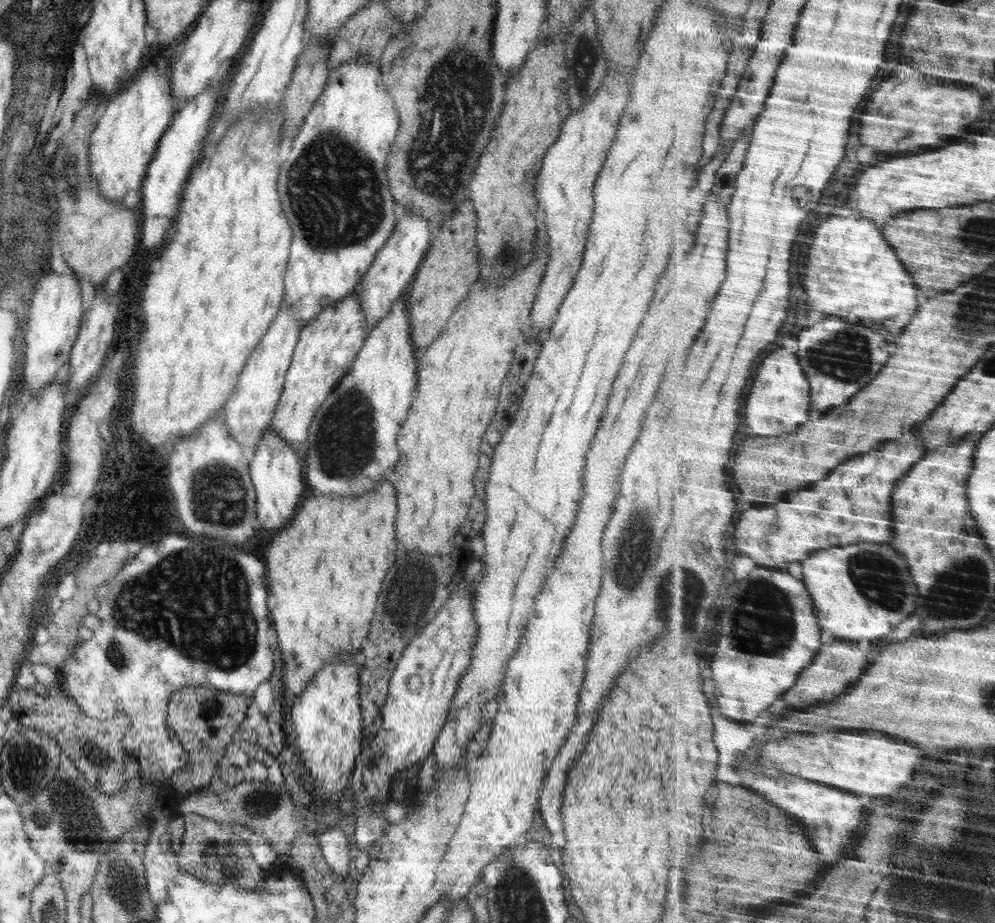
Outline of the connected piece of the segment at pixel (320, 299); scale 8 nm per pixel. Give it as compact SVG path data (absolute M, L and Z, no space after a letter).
M350 59L349 61L343 62L340 67L338 67L337 69L334 69L332 72L330 72L329 70L329 77L328 77L325 89L322 90L322 94L320 94L315 104L312 105L310 112L308 112L308 114L305 116L304 122L300 127L300 134L298 134L298 138L294 138L294 140L292 140L292 144L290 144L290 153L289 153L290 156L288 156L288 158L286 158L286 162L284 162L284 164L282 164L282 166L279 167L277 189L278 189L278 194L280 194L280 204L281 204L283 213L286 215L286 218L290 223L291 234L292 234L291 247L289 248L289 259L287 262L287 268L286 268L285 279L284 279L284 282L285 282L284 303L288 303L293 308L293 315L301 322L301 328L308 321L315 319L317 317L317 314L322 309L325 309L326 307L331 307L332 305L339 303L345 296L351 295L352 293L355 292L357 288L357 284L360 282L361 278L366 275L366 272L370 269L370 265L372 264L374 257L377 255L378 250L380 250L382 248L382 245L386 242L386 240L390 238L390 235L394 230L394 225L396 224L396 204L394 202L393 195L391 194L389 189L389 180L387 179L386 158L388 157L390 148L392 147L392 144L394 143L394 140L398 135L399 126L400 126L399 114L395 109L391 94L388 94L388 91L386 90L385 84L381 75L381 70L379 69L379 67L377 67L374 63L369 63L368 61L363 61L362 59Z

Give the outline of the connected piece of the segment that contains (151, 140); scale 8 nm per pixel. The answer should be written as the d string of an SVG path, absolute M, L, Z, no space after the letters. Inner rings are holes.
M148 64L140 67L136 78L106 103L106 110L95 124L88 147L88 168L106 202L124 205L128 190L140 192L158 142L173 117L173 98L170 76L166 76L162 70L158 72L153 64Z

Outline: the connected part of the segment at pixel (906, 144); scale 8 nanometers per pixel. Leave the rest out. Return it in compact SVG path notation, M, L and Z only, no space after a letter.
M906 66L874 92L860 124L860 140L864 146L874 146L884 152L942 146L942 142L950 146L954 134L960 138L978 120L978 92L960 84L944 84L914 70L913 66Z

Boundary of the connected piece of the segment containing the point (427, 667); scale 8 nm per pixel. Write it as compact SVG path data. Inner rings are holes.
M473 558L467 564L456 592L450 593L436 618L412 638L394 669L379 718L380 730L370 746L356 758L351 776L350 784L357 798L358 815L354 838L358 851L367 850L369 854L373 842L383 837L385 828L391 825L381 814L381 808L388 800L388 790L394 774L424 761L433 752L438 733L447 723L458 681L466 674L472 658L477 627L474 624L471 584L481 578L483 570L482 558Z

